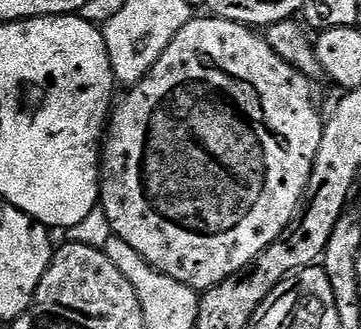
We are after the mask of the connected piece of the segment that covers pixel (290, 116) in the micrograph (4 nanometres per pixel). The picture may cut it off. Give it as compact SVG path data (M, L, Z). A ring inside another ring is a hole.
M195 17L188 21L188 25L184 25L184 29L180 29L180 33L176 33L176 37L168 45L168 49L156 61L156 65L152 65L152 69L145 75L140 82L133 84L129 88L130 91L126 95L126 100L122 104L113 108L112 114L108 120L108 130L104 135L104 146L100 151L100 211L110 218L110 227L115 236L124 241L128 241L128 245L132 245L132 249L136 249L136 253L140 253L140 257L144 257L153 267L158 268L160 273L172 275L176 281L181 283L189 283L190 288L199 293L206 290L208 285L221 283L224 277L233 277L238 274L239 270L247 266L248 261L258 258L258 254L264 249L268 249L268 245L272 241L276 241L276 237L280 237L280 233L284 233L286 226L292 222L294 215L298 212L298 204L302 201L302 194L306 192L306 186L310 180L312 173L312 165L316 161L316 149L320 149L320 141L322 140L322 124L324 122L324 111L318 108L318 95L314 92L315 80L311 76L306 75L302 71L297 71L291 63L284 61L276 52L270 50L269 43L265 42L261 34L256 33L255 28L245 27L242 23L236 21L228 21L227 19L219 19L217 17Z

